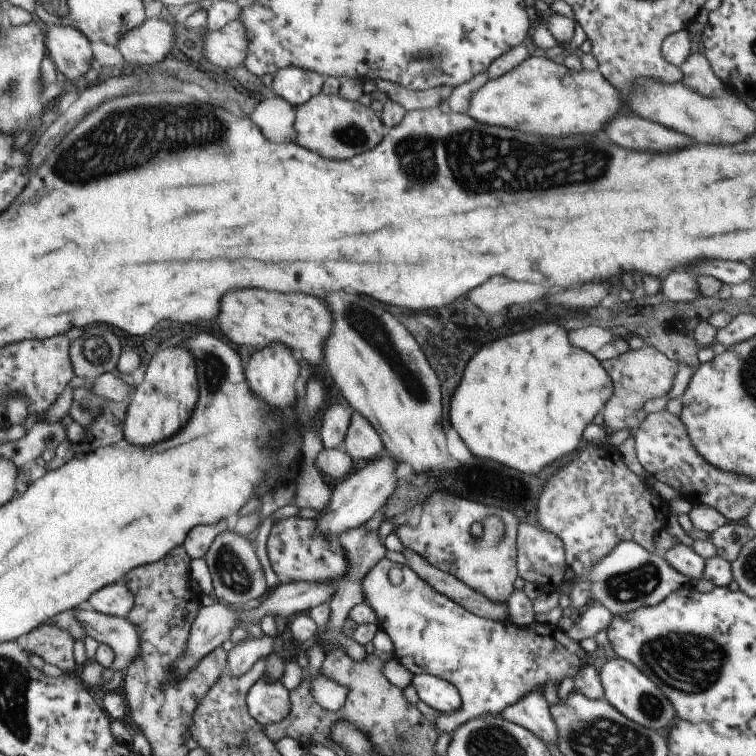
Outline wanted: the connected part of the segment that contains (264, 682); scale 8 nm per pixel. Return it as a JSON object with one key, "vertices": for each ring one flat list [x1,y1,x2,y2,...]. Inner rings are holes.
{"vertices":[[262,674,262,676,254,682,254,686,248,690,245,701,252,718,263,727,282,722,282,720,290,714,291,700,289,690,286,689,280,680,278,680,278,682,268,680,268,676,264,676,264,674]]}

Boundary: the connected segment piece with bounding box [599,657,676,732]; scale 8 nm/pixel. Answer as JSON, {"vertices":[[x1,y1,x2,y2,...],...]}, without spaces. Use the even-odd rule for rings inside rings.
{"vertices":[[613,658,603,665,599,675,604,689,604,698,626,718,653,731,660,732,663,728,671,728,672,721,676,720,674,706,663,695,662,690,642,674,635,664,624,658]]}

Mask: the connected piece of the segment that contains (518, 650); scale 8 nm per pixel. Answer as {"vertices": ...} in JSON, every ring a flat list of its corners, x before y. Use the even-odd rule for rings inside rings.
{"vertices":[[384,557,380,558,380,562,368,572,362,576,362,594,364,594,364,601,368,603,368,606,376,612,378,616,379,624,378,627,383,629,390,640,394,644,394,657,406,670,410,670,412,674,431,674,437,676,438,678,443,678,453,684,460,693,460,710,448,715,440,715,436,718,433,723,436,726,436,732,438,736,442,733,452,734,456,730,457,726,462,726,465,722,478,718,480,716,486,716,486,714,500,715,500,712,512,704,516,704,518,700,522,700,526,694,530,692,543,692,544,686,546,684,560,684,564,678,574,678,576,672,588,663,589,653,584,651,584,648,578,644,575,640,572,640,565,631,558,625,549,625,547,623,539,623,536,620,533,623,530,623,529,626,519,627,512,622,500,622,493,621,490,619,485,619,479,616,476,616,474,613,464,610,462,606,458,606,456,602,452,602,449,598,446,598,440,592,435,591,432,586,430,586,425,580,422,580,418,574,416,574,410,567,404,564,392,562,390,559]]}

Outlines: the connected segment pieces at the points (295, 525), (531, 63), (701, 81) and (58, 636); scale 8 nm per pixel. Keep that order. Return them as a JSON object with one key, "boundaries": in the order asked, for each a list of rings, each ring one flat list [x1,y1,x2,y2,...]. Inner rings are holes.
{"boundaries":[[[293,515,284,518,272,525,270,534,266,543,266,554,270,561,270,566,278,578,279,584,289,582,337,582,346,576,348,572,348,560,346,560,346,552,344,548,338,545,335,551,330,549,332,539,322,532,316,530,316,520,302,518,298,515]],[[533,52,520,66,498,78,491,78,472,94,467,115,482,124,516,128,526,134,570,136,598,132,620,108,620,91,598,69,572,72,564,64]],[[701,53,689,54,679,67,682,73,682,84,690,90,700,92,702,96,720,96,724,92,724,82,714,74,708,58]],[[51,621,32,630,27,638,27,650,38,654,44,662,58,667,64,674,76,672,73,648,74,638,70,632,58,628]]]}

